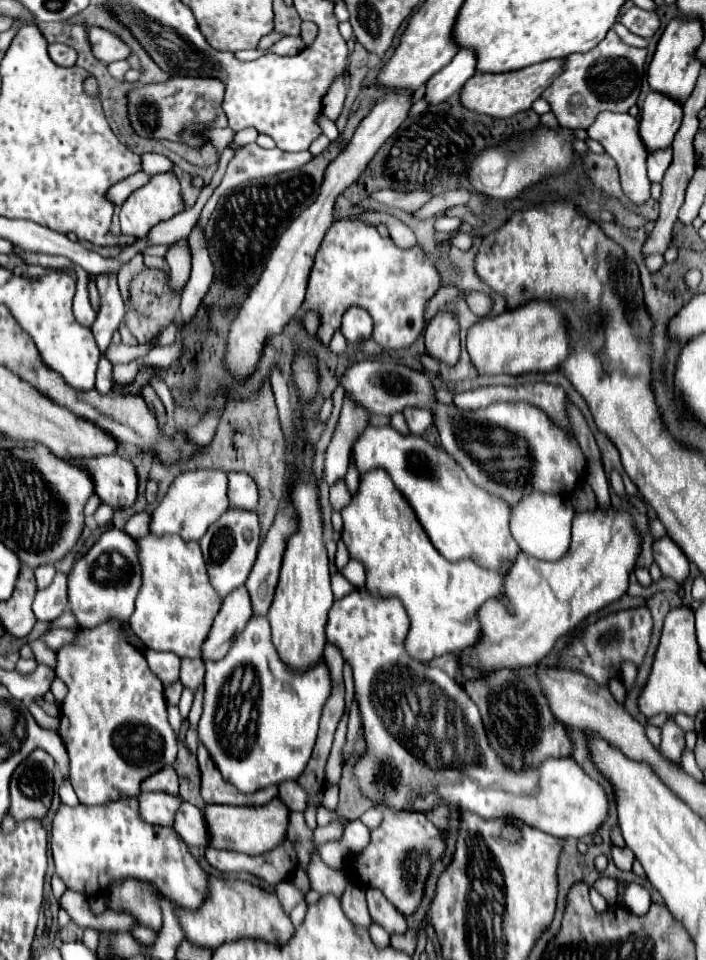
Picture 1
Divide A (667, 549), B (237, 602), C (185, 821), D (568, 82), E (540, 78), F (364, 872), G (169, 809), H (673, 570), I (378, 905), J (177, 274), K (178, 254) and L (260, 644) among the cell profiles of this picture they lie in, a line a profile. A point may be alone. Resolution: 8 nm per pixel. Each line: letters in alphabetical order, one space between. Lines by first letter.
A H
B
C
D
E
F
G
I
J K
L

